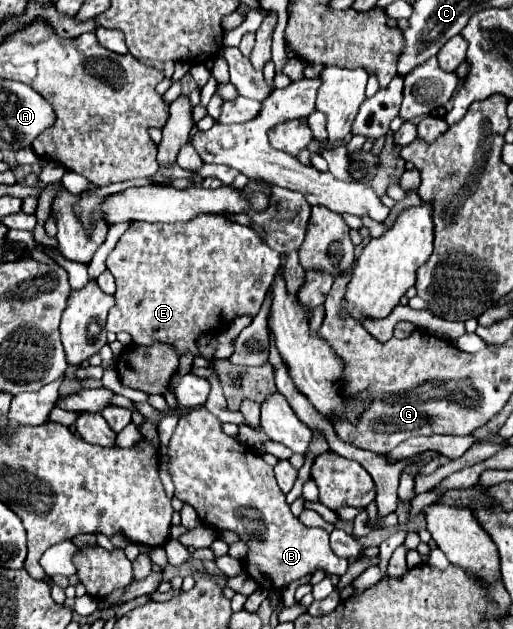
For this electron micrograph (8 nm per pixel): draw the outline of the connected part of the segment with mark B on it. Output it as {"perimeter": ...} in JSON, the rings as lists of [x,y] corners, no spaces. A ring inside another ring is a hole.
{"perimeter":[[[206,408],[192,410],[180,416],[180,422],[170,440],[170,474],[176,486],[174,496],[182,502],[188,502],[196,508],[200,520],[216,530],[232,530],[236,532],[248,546],[248,556],[244,558],[246,572],[258,582],[264,590],[282,590],[294,580],[300,580],[317,570],[326,570],[328,574],[346,574],[348,560],[338,558],[330,550],[328,532],[322,528],[308,528],[296,516],[292,516],[290,506],[286,502],[286,494],[278,488],[272,466],[268,466],[262,456],[248,450],[248,446],[238,440],[226,436],[222,432],[220,420],[210,414]]]}

